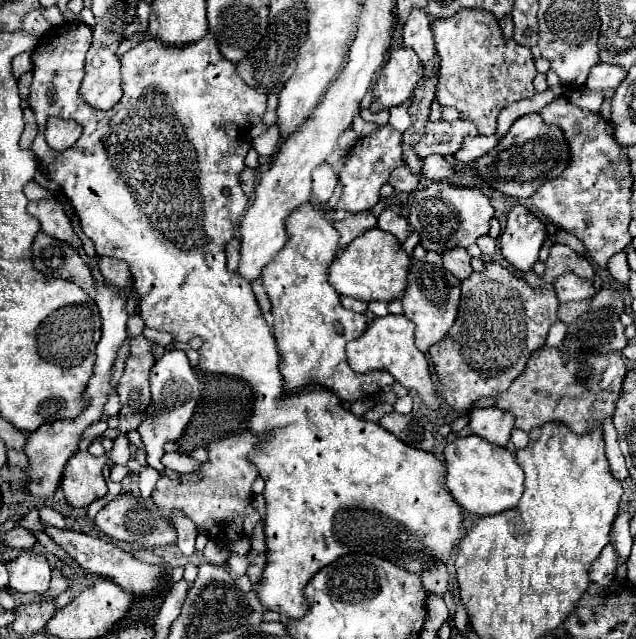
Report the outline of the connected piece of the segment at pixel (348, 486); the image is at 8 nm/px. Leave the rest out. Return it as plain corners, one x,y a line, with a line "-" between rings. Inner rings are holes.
65,24
61,28
55,28
47,34
41,36
37,48
31,54
33,60
33,82
31,82
31,94
29,94
29,106
35,114
39,132
37,138
31,144
31,150
39,158
39,166
41,170
55,180
63,194
71,200
75,212
81,218
81,226
85,230
85,234
95,242
95,250
99,256
115,256
121,258
125,262
129,262
131,266
131,276
133,276
133,284
139,292
141,298
141,306
139,306
139,314
145,320
145,324
149,328
155,330
163,330
163,332
173,332
175,340
179,342
191,342
193,338
201,338
203,346
199,348
199,368
203,372
217,372
217,374
227,374
227,376
237,376
241,380
245,380
251,390
253,390
253,406
251,406
251,420
249,420
249,430
255,432
261,438
259,450
255,454
251,454
251,462
255,462
259,476
265,480
265,518
263,518
263,526
265,526
265,546
267,546
267,564
261,576
261,582
255,586
255,592
263,604
265,610
275,610
287,618
303,618
309,602
305,600
305,586
307,582
327,564
335,562
339,556
349,554
349,552
367,552
367,554
377,554
383,556
403,568
407,568
409,572
417,572
423,574
427,564
433,558
441,558
443,562
447,562
455,550
455,544
461,540
461,536
465,534
465,526
463,526
463,508
453,500
453,496
447,492
445,484
439,482
439,478
443,476
443,466
439,462
437,456
433,456
431,452
419,452
417,448
411,448
407,444
403,444
397,436
391,436
391,432
387,432
385,428
381,428
375,422
363,420
361,416
355,416
353,412
349,412
347,408
341,406
341,400
333,394
327,392
327,388
319,388
317,384
309,384
307,388
299,388
299,392
295,394
285,394
285,384
283,384
283,376
279,372
279,354
277,354
277,344
275,338
271,334
271,328
267,326
259,304
255,300
255,294
249,286
247,280
243,280
237,272
229,272
227,264
225,264
225,246
227,242
235,236
235,228
239,224
239,218
243,216
245,208
247,208
247,196
241,190
239,184
239,172
243,170
243,160
251,148
251,136
249,136
249,116
247,114
255,114
255,116
263,116
267,110
267,96
261,96
257,90
253,90
251,86
247,86
235,72
233,62
225,60
217,48
215,36
211,32
207,32
207,36
195,44
187,44
181,48
173,48
173,46
165,46
159,40
145,40
139,46
125,52
123,57
131,57
131,74
127,74
125,86
123,86
123,96
121,102
107,110
107,112
97,112
91,106
87,106
81,96
79,96
79,86
83,80
83,64
85,64
85,52
91,46
91,28
81,24
73,26
73,24
-
49,96
55,98
55,102
49,102
-
49,116
59,116
59,118
73,118
75,122
79,122
83,126
83,134
79,138
79,142
75,142
75,148
69,148
65,152
57,152
53,148
49,148
49,144
45,142
45,122

